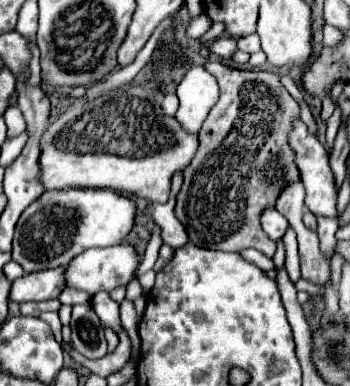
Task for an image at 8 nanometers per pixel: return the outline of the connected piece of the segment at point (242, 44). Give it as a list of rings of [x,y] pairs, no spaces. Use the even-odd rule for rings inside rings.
[[[257,34],[243,36],[243,38],[239,40],[239,50],[241,50],[241,52],[249,52],[249,54],[259,52],[259,50],[261,50],[261,46],[259,46],[259,36],[257,36]]]

